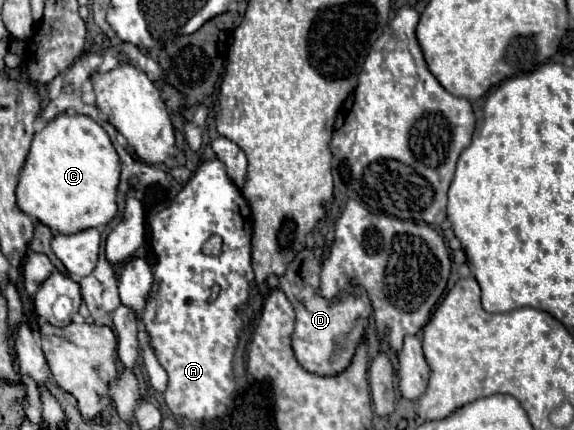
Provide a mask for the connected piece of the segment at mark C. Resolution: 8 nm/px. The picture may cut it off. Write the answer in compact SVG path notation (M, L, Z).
M60 114L54 120L50 120L42 132L34 134L16 188L18 208L28 216L36 218L40 224L60 234L76 234L80 230L100 228L106 226L116 216L118 178L120 178L120 160L106 130L100 124L96 124L90 116Z

